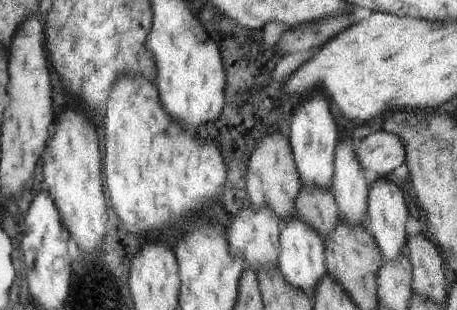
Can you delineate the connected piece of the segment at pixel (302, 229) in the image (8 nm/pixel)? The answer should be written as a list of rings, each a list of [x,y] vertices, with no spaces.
[[[294,214],[281,223],[280,256],[276,265],[284,280],[296,290],[315,292],[327,275],[323,238]]]

